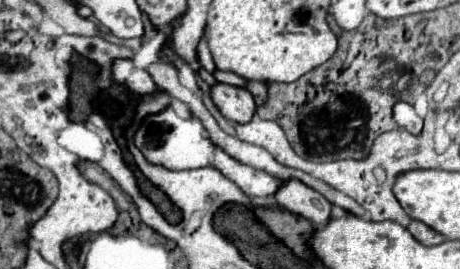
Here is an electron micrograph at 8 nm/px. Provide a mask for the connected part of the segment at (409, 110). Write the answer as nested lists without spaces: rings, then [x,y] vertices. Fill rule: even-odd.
[[[396,104],[394,106],[394,120],[396,120],[396,124],[400,126],[400,128],[404,128],[404,130],[408,130],[410,134],[420,134],[422,132],[422,124],[424,124],[424,120],[414,112],[414,108],[410,106],[410,104]]]

